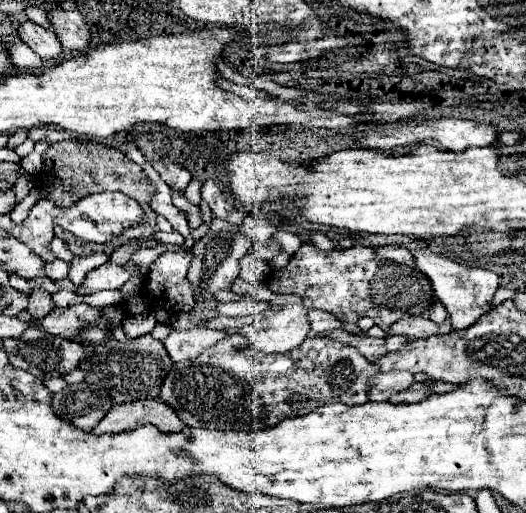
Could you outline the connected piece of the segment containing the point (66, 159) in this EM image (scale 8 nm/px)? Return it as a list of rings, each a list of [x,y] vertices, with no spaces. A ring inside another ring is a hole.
[[[64,140],[64,142],[50,144],[50,148],[44,154],[44,170],[38,174],[38,180],[52,186],[52,192],[48,194],[48,200],[52,200],[60,208],[68,208],[68,206],[76,204],[78,200],[82,200],[88,194],[96,194],[96,192],[102,192],[102,190],[118,190],[118,192],[134,198],[144,211],[143,223],[125,230],[120,236],[106,244],[84,242],[78,236],[74,236],[72,232],[66,232],[60,226],[56,226],[54,234],[58,238],[62,238],[76,256],[88,256],[92,252],[112,252],[120,244],[126,244],[130,240],[139,241],[142,238],[152,238],[152,232],[154,232],[154,226],[156,226],[156,222],[154,222],[156,214],[150,208],[150,200],[156,194],[156,188],[148,180],[144,170],[138,164],[134,164],[132,160],[128,160],[120,150],[116,150],[112,146],[108,148],[106,144],[94,142],[94,140],[82,140],[82,142],[80,140]]]

